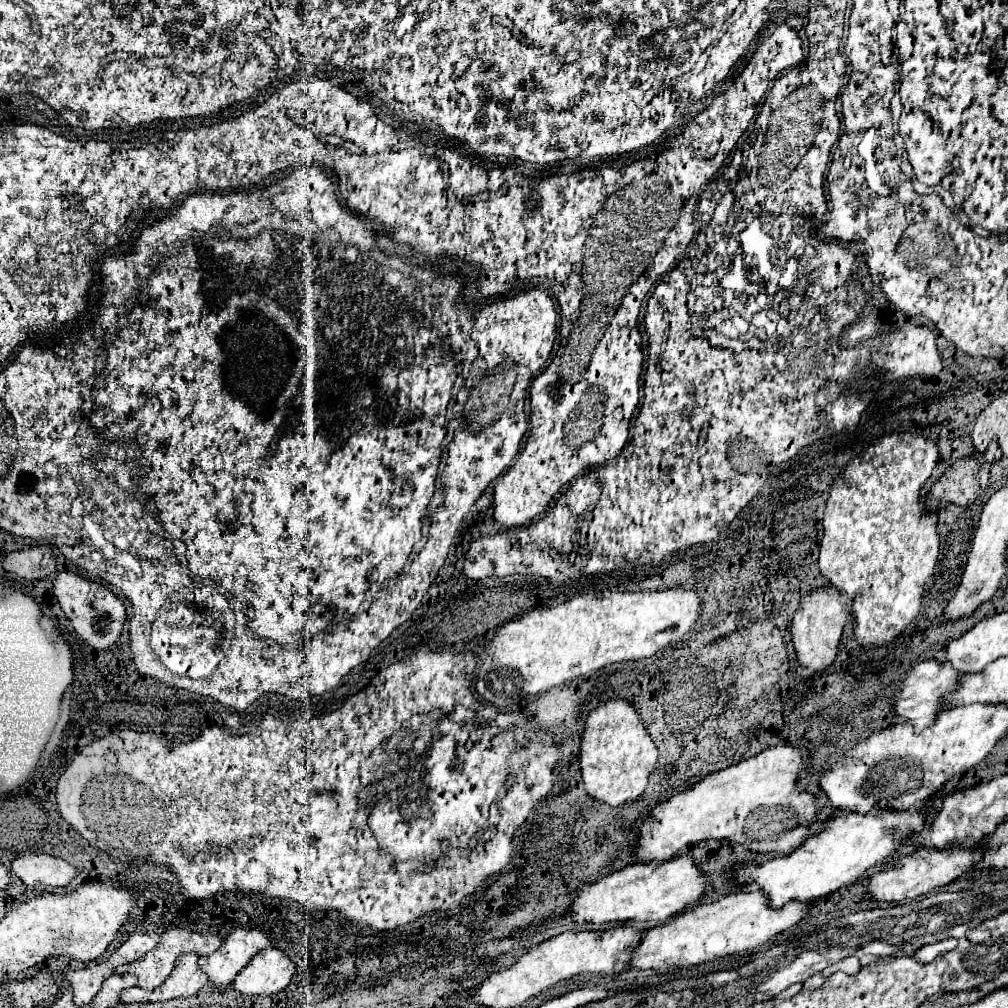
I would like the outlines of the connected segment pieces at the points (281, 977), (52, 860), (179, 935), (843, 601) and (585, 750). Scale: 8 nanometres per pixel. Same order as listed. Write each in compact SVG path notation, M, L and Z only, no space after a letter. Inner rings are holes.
M268 947L252 957L248 969L234 981L234 991L242 997L270 997L284 991L294 975L292 961L284 951Z
M22 855L14 859L12 867L26 885L40 883L58 889L66 887L76 877L76 867L52 855Z
M170 929L160 937L160 945L156 949L152 949L144 959L136 961L136 965L120 965L120 969L116 969L118 975L136 975L138 983L136 987L140 989L156 989L160 983L164 983L172 969L176 967L176 957L182 953L196 953L196 955L210 955L220 947L220 939L210 935L210 933L194 933L194 931L186 931L186 929Z
M828 587L826 591L822 589L812 591L802 599L802 605L792 619L792 641L796 647L796 655L798 655L798 663L802 667L804 679L812 679L816 673L828 669L834 663L842 629L850 615L850 607L852 607L850 599L844 597L840 591L836 591L834 587Z
M622 699L600 703L586 721L580 743L580 769L588 795L594 801L618 807L638 801L650 785L658 753L634 707Z

